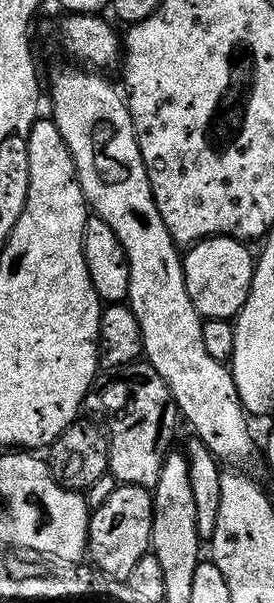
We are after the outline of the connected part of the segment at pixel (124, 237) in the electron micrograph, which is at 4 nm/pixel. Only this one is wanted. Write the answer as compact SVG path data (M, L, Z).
M82 65L73 66L58 67L51 73L49 114L60 129L60 137L64 137L72 153L78 184L89 210L97 218L103 219L108 229L112 229L112 233L120 237L120 245L124 245L124 253L128 257L126 299L129 309L139 322L142 334L141 354L145 362L149 363L152 369L156 369L160 377L164 377L181 418L190 422L189 430L198 435L200 441L204 441L204 445L208 445L210 452L223 464L242 465L238 463L244 462L254 451L254 439L250 436L249 425L246 424L248 412L236 393L236 381L229 366L226 363L218 363L216 357L208 357L204 349L204 320L198 314L196 305L192 305L192 297L188 297L188 289L184 285L179 244L175 243L168 233L168 225L164 225L160 209L156 209L156 201L152 197L148 173L140 157L130 109L126 106L123 92L117 86L114 88L102 76L105 74Z

